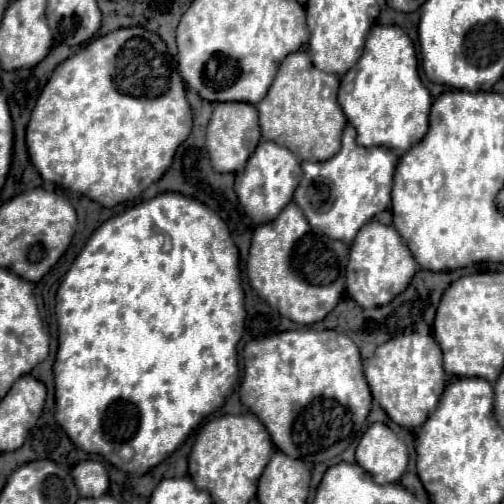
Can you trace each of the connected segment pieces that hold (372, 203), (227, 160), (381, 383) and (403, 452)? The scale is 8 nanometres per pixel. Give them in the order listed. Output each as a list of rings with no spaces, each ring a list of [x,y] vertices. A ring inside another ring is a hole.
[[[347,125],[343,131],[341,151],[337,155],[333,155],[327,161],[319,161],[319,163],[303,161],[301,163],[303,179],[301,179],[299,187],[295,189],[295,195],[293,195],[293,201],[303,209],[307,221],[313,227],[323,231],[329,239],[339,239],[347,245],[353,243],[359,227],[363,227],[369,219],[373,219],[377,213],[381,213],[389,207],[393,171],[395,171],[395,161],[397,161],[397,155],[391,149],[387,149],[387,147],[361,147],[361,145],[357,145],[355,137],[357,137],[355,129],[351,125]],[[315,177],[331,179],[339,191],[339,197],[333,201],[331,209],[325,213],[317,213],[309,205],[305,205],[307,187],[311,185],[311,181]]]
[[[217,103],[213,117],[207,127],[209,161],[217,173],[237,173],[243,171],[251,151],[257,147],[261,137],[257,109],[251,103]]]
[[[431,332],[428,335],[417,333],[399,335],[379,345],[373,357],[365,361],[365,377],[373,393],[373,399],[385,409],[385,413],[397,425],[407,429],[421,427],[427,415],[437,407],[439,395],[443,393],[445,387],[441,349],[431,337]]]
[[[385,423],[369,425],[357,445],[355,457],[377,483],[397,483],[409,461],[405,443]]]

